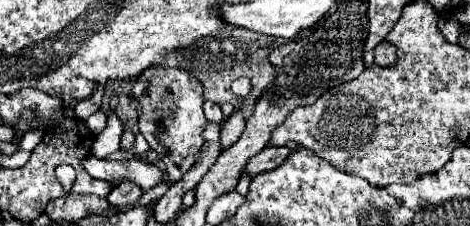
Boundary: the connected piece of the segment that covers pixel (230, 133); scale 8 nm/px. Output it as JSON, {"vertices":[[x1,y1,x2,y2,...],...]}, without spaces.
{"vertices":[[233,112,223,124,221,124,221,132,219,132,219,140,221,140,221,148,229,148,231,144,235,144,235,140,243,134,245,128,245,118,241,112]]}

